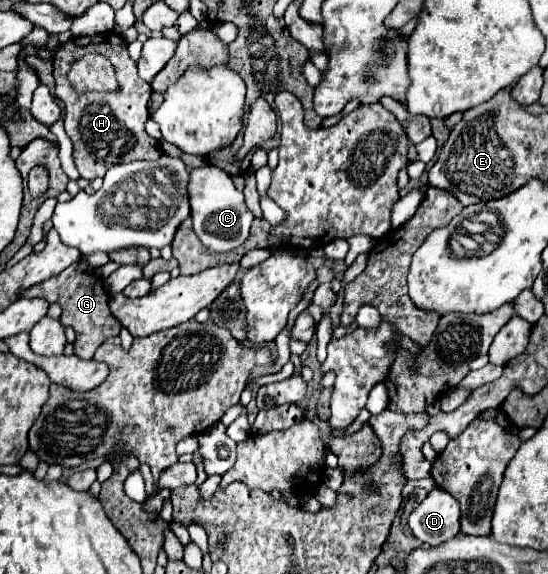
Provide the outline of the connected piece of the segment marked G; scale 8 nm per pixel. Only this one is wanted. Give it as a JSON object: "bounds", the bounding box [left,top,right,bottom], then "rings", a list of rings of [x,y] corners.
{"bounds":[21,262,121,360],"rings":[[[77,262],[71,264],[69,268],[65,268],[59,276],[53,276],[49,280],[45,280],[43,284],[31,286],[21,296],[23,298],[41,296],[47,302],[59,302],[61,304],[61,308],[63,308],[61,322],[63,322],[63,326],[71,326],[75,330],[77,340],[73,344],[73,350],[75,350],[75,356],[79,356],[83,360],[93,358],[93,352],[99,348],[101,342],[105,342],[111,336],[119,336],[121,324],[109,312],[109,294],[105,290],[103,280],[101,278],[97,280],[97,276],[93,272],[89,272],[89,270],[81,272],[77,268]]]}

